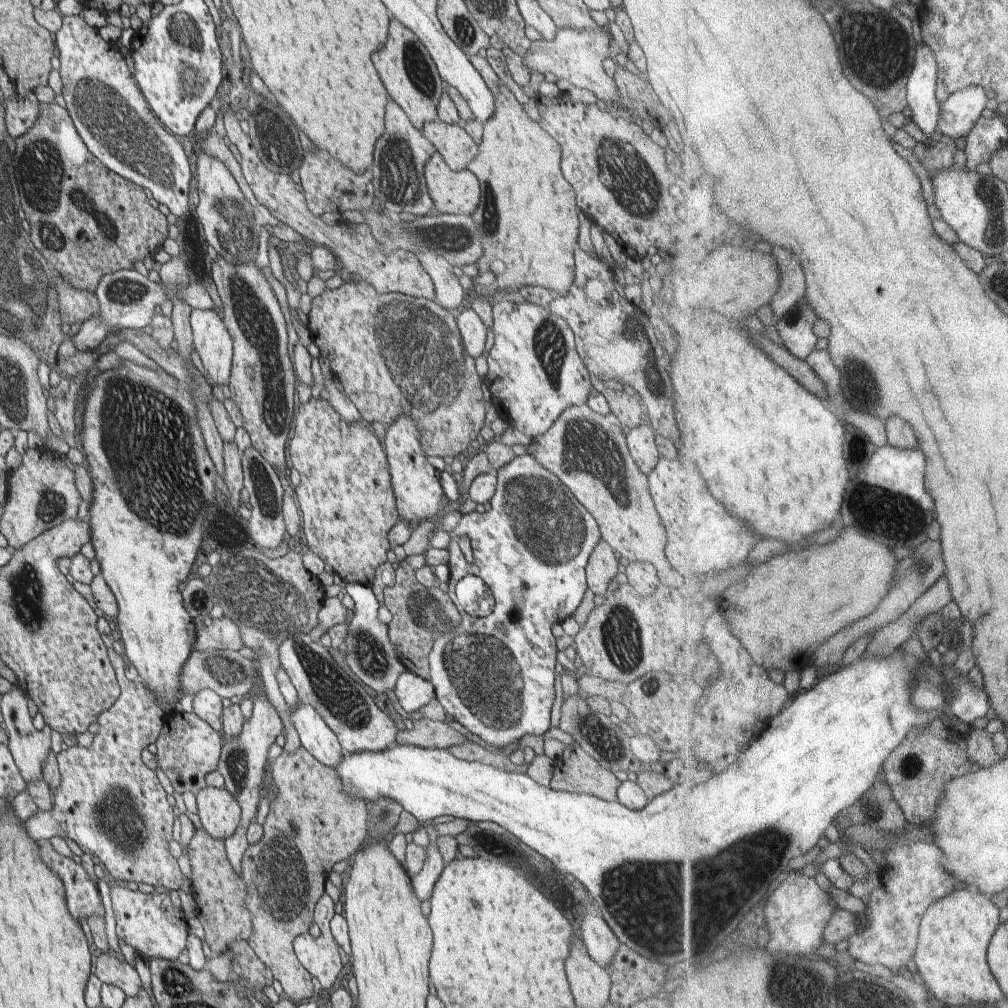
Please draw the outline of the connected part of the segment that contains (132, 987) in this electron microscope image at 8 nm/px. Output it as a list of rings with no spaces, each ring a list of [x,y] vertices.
[[[102,952],[98,956],[94,975],[102,984],[108,983],[121,988],[126,997],[139,995],[142,989],[136,969],[126,961],[121,962],[111,952]]]

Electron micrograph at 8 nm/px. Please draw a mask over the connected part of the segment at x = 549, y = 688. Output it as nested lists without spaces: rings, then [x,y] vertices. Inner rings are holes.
[[[530,453],[514,457],[512,462],[501,466],[495,473],[497,475],[497,489],[490,500],[492,506],[490,511],[485,511],[484,513],[474,511],[473,513],[462,514],[460,523],[449,532],[451,536],[448,548],[450,578],[447,582],[447,594],[456,605],[462,617],[462,622],[461,624],[456,624],[455,627],[450,626],[448,630],[444,629],[444,632],[442,632],[442,630],[438,632],[438,640],[436,640],[436,644],[434,644],[429,654],[429,665],[430,680],[435,688],[436,699],[443,706],[449,719],[460,722],[466,730],[469,730],[472,734],[476,734],[476,736],[480,736],[484,742],[488,742],[488,744],[498,749],[504,749],[505,747],[514,745],[526,735],[543,735],[551,728],[550,711],[552,704],[554,704],[555,696],[554,665],[556,661],[559,660],[559,652],[556,649],[556,637],[554,637],[551,631],[552,624],[554,624],[554,622],[560,623],[569,616],[573,616],[576,608],[580,606],[580,602],[582,602],[584,592],[586,592],[587,588],[585,566],[587,565],[587,560],[593,548],[599,543],[601,534],[596,519],[579,503],[579,500],[570,492],[569,488],[566,487],[555,474],[552,474],[547,468],[544,468]],[[461,536],[468,536],[468,540],[470,540],[474,557],[472,564],[468,564],[458,545],[458,540],[460,540]],[[468,575],[480,577],[490,587],[490,590],[493,591],[495,607],[490,615],[483,617],[470,616],[465,610],[462,610],[462,606],[458,606],[454,588],[456,588],[457,581],[462,580],[462,578]]]

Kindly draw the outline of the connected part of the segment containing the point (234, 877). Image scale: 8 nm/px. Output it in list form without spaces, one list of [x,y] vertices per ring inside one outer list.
[[[204,829],[190,835],[189,853],[192,867],[191,890],[197,904],[198,918],[205,930],[205,942],[214,956],[224,954],[236,941],[253,936],[253,916],[247,907],[247,883],[241,872],[231,865],[222,839],[212,838]]]

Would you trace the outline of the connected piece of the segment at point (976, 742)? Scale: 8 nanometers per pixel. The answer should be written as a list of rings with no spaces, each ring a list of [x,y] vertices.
[[[972,729],[969,734],[968,752],[971,759],[982,768],[990,768],[1006,760],[1006,756],[996,750],[994,733],[988,729]]]

